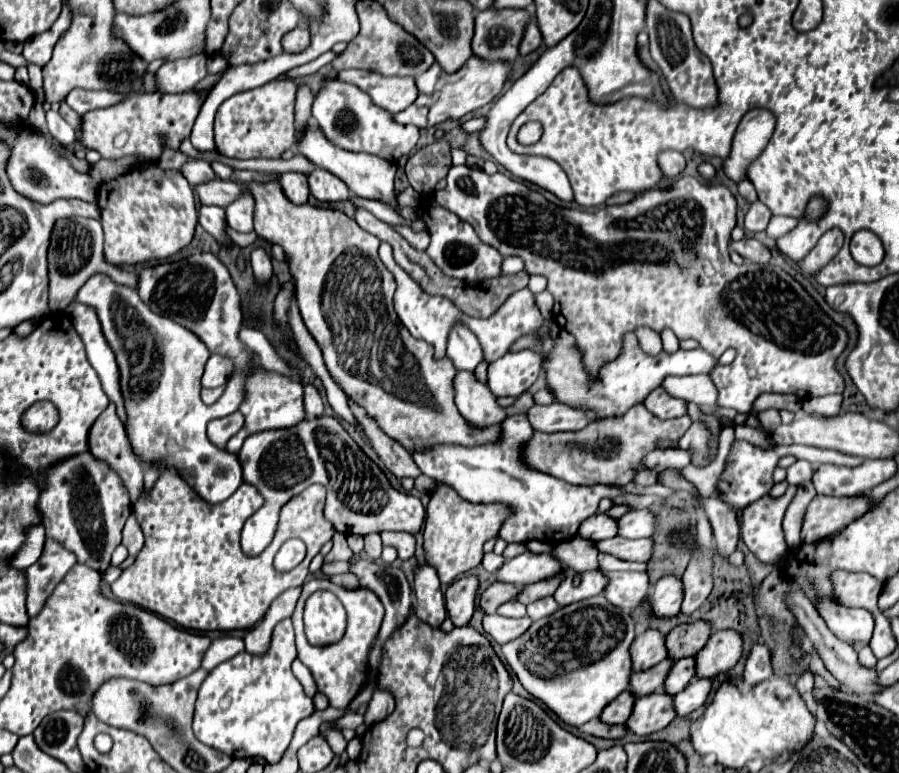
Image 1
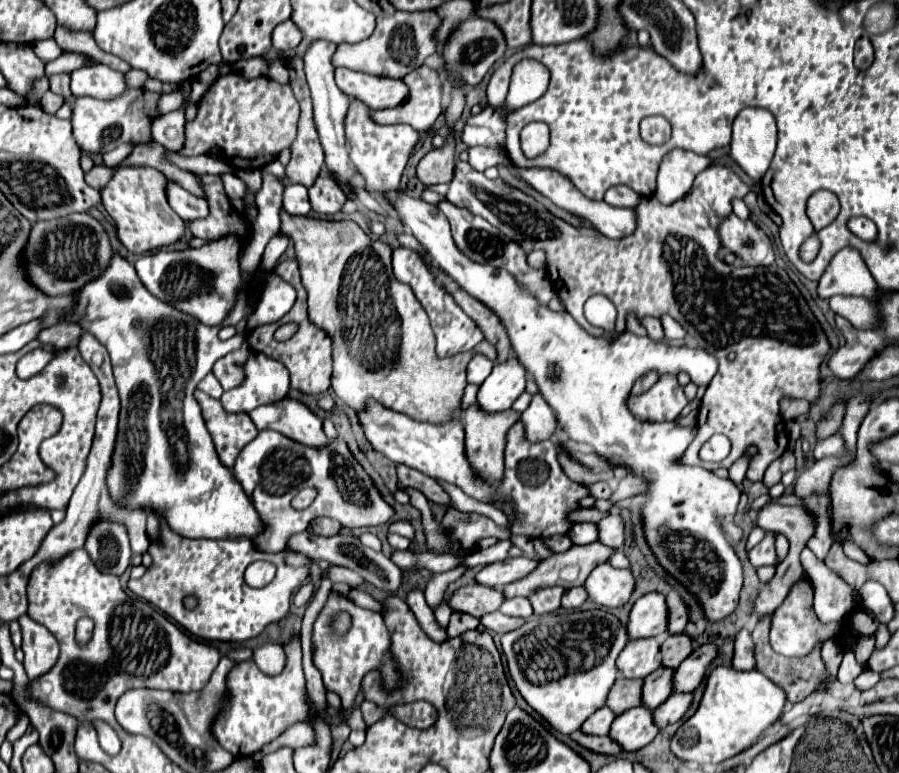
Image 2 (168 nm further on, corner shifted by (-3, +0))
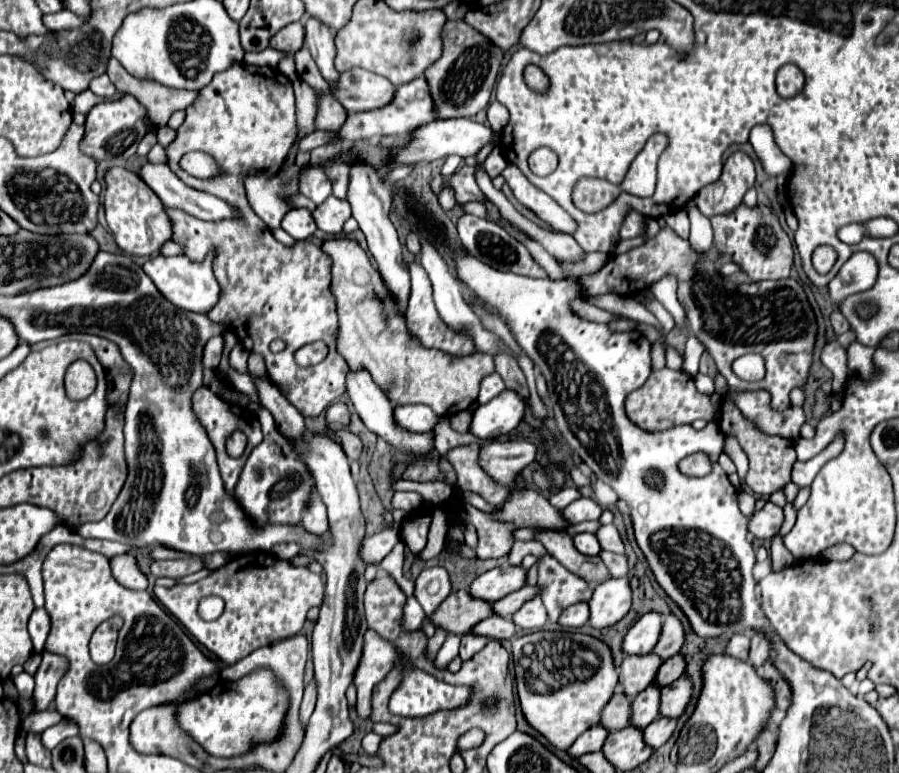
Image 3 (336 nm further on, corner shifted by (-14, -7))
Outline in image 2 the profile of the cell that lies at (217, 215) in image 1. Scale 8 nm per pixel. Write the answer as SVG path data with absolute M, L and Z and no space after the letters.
M174 182L168 184L168 202L182 220L192 222L192 220L200 220L200 218L208 216L208 202L204 198L198 198L194 194L186 192L184 188L180 188Z

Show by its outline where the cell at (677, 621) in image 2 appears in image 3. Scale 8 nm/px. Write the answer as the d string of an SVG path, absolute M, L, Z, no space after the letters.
M667 615L665 621L663 621L663 631L661 631L661 637L659 637L659 643L655 645L653 653L661 657L661 661L673 657L679 653L681 645L683 645L683 639L685 639L685 631L683 631L683 625L681 621L675 617L675 615Z

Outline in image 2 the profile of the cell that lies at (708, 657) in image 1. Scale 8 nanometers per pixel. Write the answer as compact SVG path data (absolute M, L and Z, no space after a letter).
M712 642L694 648L694 652L674 670L674 692L694 692L702 684L706 670L716 656L718 646Z

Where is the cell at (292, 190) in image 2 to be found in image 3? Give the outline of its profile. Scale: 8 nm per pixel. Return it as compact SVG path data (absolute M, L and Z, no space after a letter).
M293 209L289 211L283 221L281 227L293 237L293 239L307 239L315 233L315 221L311 217L311 213L307 209Z

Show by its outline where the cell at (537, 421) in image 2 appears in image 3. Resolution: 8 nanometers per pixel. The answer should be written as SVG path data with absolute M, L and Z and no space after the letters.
M493 441L481 445L479 465L499 485L511 485L515 477L535 459L535 455L537 455L537 445L529 441L525 443Z

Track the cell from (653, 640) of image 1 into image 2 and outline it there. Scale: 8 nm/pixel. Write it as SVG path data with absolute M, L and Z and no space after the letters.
M656 638L630 640L616 660L624 678L644 678L660 668L660 644Z

